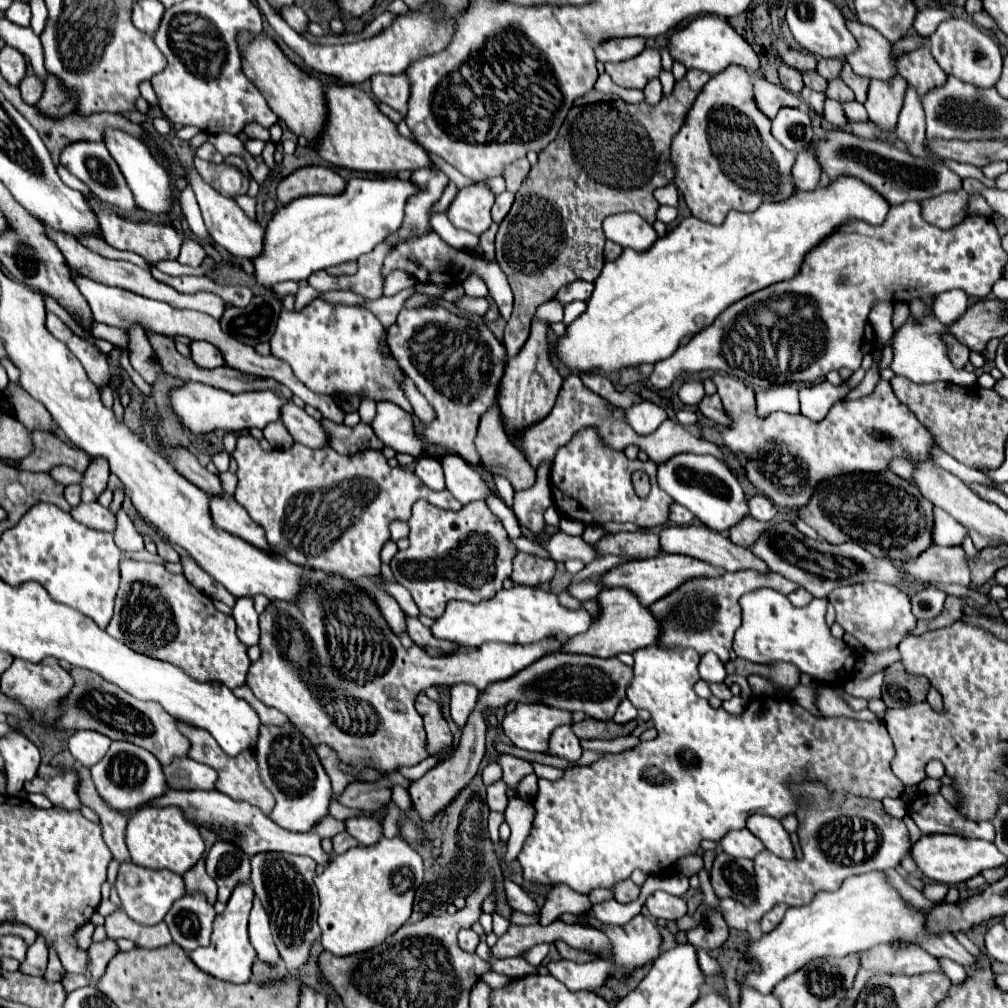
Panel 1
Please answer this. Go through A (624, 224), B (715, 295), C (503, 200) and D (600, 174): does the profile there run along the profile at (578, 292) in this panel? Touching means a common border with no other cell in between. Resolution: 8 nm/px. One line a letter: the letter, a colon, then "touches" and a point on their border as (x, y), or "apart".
A: apart
B: touches (591, 292)
C: apart
D: touches (571, 282)

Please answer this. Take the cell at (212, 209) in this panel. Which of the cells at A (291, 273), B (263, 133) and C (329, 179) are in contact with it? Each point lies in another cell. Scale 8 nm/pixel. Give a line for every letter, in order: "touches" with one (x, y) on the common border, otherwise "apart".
A: touches (262, 244)
B: apart
C: apart

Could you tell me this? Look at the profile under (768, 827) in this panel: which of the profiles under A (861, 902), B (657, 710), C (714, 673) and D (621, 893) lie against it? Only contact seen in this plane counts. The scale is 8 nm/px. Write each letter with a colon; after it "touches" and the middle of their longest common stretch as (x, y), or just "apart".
A: apart
B: touches (764, 814)
C: apart
D: apart

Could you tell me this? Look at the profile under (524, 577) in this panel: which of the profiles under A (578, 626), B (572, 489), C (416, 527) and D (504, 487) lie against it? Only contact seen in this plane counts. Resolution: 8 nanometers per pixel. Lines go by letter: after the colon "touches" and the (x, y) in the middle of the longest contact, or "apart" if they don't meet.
A: touches (525, 585)
B: apart
C: touches (512, 564)
D: apart

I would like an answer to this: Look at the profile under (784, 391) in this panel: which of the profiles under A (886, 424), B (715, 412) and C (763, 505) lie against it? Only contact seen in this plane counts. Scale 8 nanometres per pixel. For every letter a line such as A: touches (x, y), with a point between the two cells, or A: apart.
A: touches (769, 412)
B: apart
C: apart

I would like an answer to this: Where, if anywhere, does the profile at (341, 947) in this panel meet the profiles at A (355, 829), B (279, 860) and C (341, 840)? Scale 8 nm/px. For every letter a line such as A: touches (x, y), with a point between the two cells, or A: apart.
A: touches (372, 843)
B: touches (318, 906)
C: touches (345, 851)

